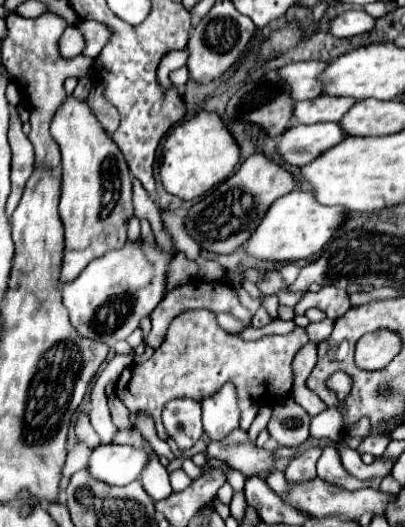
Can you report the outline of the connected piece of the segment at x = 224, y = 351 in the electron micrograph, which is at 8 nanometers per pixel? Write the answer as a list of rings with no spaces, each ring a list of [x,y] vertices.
[[[207,309],[187,311],[171,323],[165,343],[147,361],[137,363],[137,365],[133,363],[121,373],[121,377],[117,381],[117,387],[115,387],[115,395],[129,409],[129,421],[131,421],[131,415],[137,415],[137,413],[151,415],[151,419],[155,423],[155,429],[157,429],[157,435],[165,441],[167,431],[163,429],[163,423],[161,423],[161,407],[169,399],[191,397],[191,399],[201,401],[209,395],[215,395],[217,389],[221,389],[229,381],[235,383],[239,399],[253,399],[255,403],[275,403],[275,401],[283,399],[291,391],[291,361],[293,361],[295,353],[305,345],[305,339],[307,339],[305,329],[297,327],[289,335],[265,335],[257,341],[243,341],[243,339],[223,331],[217,325],[215,313],[211,313]]]

